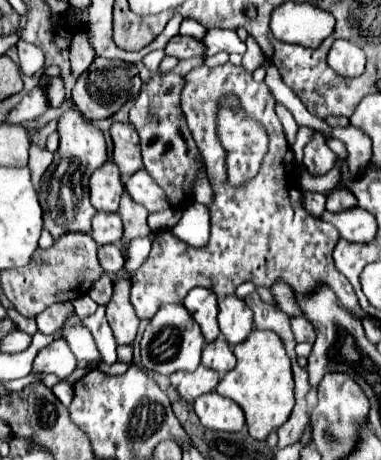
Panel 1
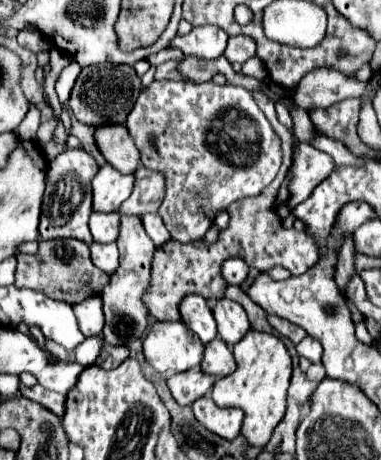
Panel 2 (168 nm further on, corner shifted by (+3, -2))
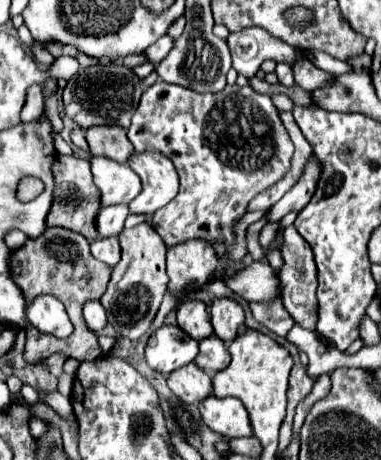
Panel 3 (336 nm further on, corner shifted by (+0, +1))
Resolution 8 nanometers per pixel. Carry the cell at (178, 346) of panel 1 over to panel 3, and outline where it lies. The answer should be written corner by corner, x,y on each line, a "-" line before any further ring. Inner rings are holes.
164,324
158,328
146,344
146,362
150,368
162,374
170,374
198,356
198,340
186,336
182,328

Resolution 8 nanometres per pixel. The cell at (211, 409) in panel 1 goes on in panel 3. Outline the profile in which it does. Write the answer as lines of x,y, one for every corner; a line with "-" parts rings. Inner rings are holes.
208,396
198,404
198,410
208,428
226,438
252,436
248,412
238,398

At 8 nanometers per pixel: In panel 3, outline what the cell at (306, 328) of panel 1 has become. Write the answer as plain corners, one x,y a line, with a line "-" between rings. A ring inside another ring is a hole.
278,300
272,304
250,304
250,308
254,318
278,336
288,336
288,332
294,328
292,316

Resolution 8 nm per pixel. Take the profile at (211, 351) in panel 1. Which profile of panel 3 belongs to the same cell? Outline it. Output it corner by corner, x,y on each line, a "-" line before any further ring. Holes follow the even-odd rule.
208,336
206,340
200,342
200,354
196,356
196,364
206,370
210,376
220,372
222,368
226,368
230,364
232,356
226,348
226,344
222,340
218,340
218,336

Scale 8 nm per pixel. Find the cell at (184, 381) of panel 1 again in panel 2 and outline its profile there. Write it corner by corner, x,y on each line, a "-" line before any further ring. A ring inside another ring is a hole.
197,367
177,373
167,381
169,391
179,405
193,405
199,397
205,397
211,391
213,383
215,383
215,377
203,373

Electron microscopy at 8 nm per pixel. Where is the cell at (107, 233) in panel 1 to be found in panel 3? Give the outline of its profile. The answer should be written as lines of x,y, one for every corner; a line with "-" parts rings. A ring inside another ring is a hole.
118,204
118,206
106,206
100,208
98,218
96,218
96,230
102,238
106,236
118,236
124,228
124,220
128,216
128,206

